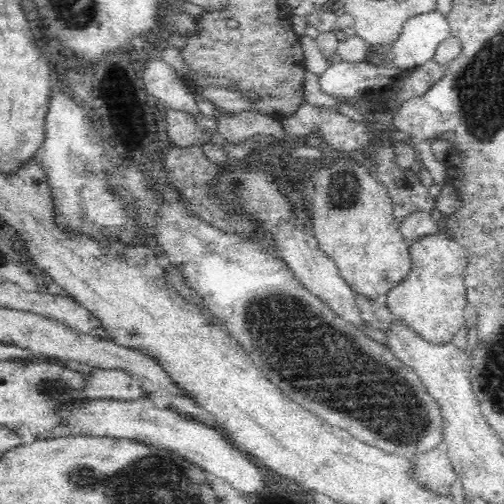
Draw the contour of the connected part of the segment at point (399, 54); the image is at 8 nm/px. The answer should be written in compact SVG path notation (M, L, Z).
M437 10L409 18L399 39L391 44L391 65L411 71L431 61L438 45L450 36L446 17Z

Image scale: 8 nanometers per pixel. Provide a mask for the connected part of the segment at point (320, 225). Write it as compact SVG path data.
M354 159L342 160L339 163L335 163L334 166L328 167L325 165L318 165L312 173L311 180L314 183L315 194L313 200L310 202L311 219L310 225L314 229L314 238L318 243L318 249L322 253L330 258L338 268L338 274L340 278L357 294L362 295L364 298L375 299L380 294L388 294L389 290L397 287L402 281L405 281L409 277L410 271L412 270L412 262L410 257L410 251L408 244L402 240L401 225L398 224L393 215L393 204L391 198L387 194L385 187L376 182L373 171L368 169L363 163L357 162Z

